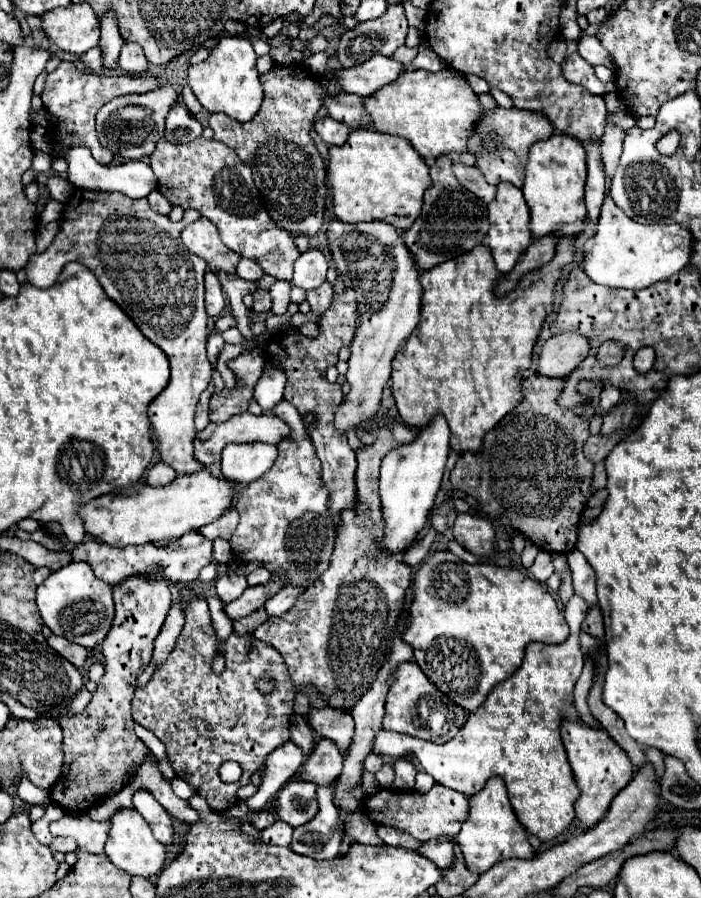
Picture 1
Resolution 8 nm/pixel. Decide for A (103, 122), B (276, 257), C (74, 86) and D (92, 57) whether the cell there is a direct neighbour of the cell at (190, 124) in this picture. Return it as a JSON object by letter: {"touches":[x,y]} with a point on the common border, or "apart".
{"A":{"touches":[165,118]},"B":{"touches":[180,143]},"C":"apart","D":"apart"}

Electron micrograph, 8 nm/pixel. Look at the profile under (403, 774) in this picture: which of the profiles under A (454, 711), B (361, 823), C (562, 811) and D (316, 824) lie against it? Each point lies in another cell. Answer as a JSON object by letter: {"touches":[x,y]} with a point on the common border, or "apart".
{"A":"apart","B":"apart","C":{"touches":[411,758]},"D":"apart"}

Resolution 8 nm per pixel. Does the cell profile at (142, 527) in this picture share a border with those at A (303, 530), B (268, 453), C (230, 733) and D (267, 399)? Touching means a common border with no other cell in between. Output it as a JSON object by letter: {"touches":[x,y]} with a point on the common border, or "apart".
{"A":{"touches":[233,495]},"B":{"touches":[229,480]},"C":"apart","D":"apart"}

